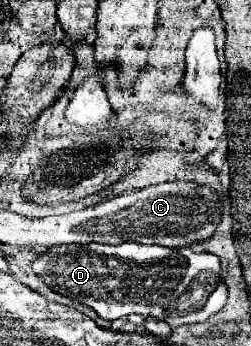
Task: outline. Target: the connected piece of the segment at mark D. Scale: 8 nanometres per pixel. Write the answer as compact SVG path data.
M61 244L49 248L31 262L31 270L41 276L53 292L93 308L103 320L143 314L155 316L171 328L205 322L225 306L227 284L219 274L219 266L221 262L213 254L141 244Z

